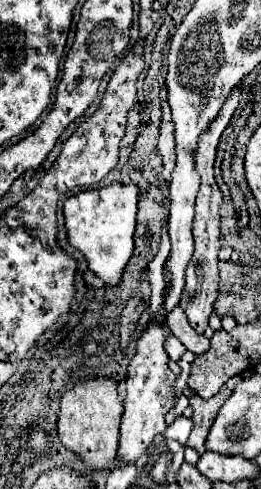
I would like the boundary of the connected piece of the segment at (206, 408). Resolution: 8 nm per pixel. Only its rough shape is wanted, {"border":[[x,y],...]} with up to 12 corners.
{"border":[[241,376],[227,380],[215,398],[189,398],[193,430],[185,446],[205,452],[205,438],[219,408]]}

